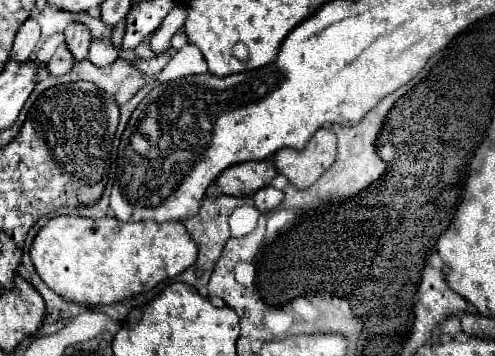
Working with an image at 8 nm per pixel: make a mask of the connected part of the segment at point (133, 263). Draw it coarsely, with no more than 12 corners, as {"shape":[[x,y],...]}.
{"shape":[[57,216],[31,246],[75,304],[115,304],[197,260],[183,222]]}

